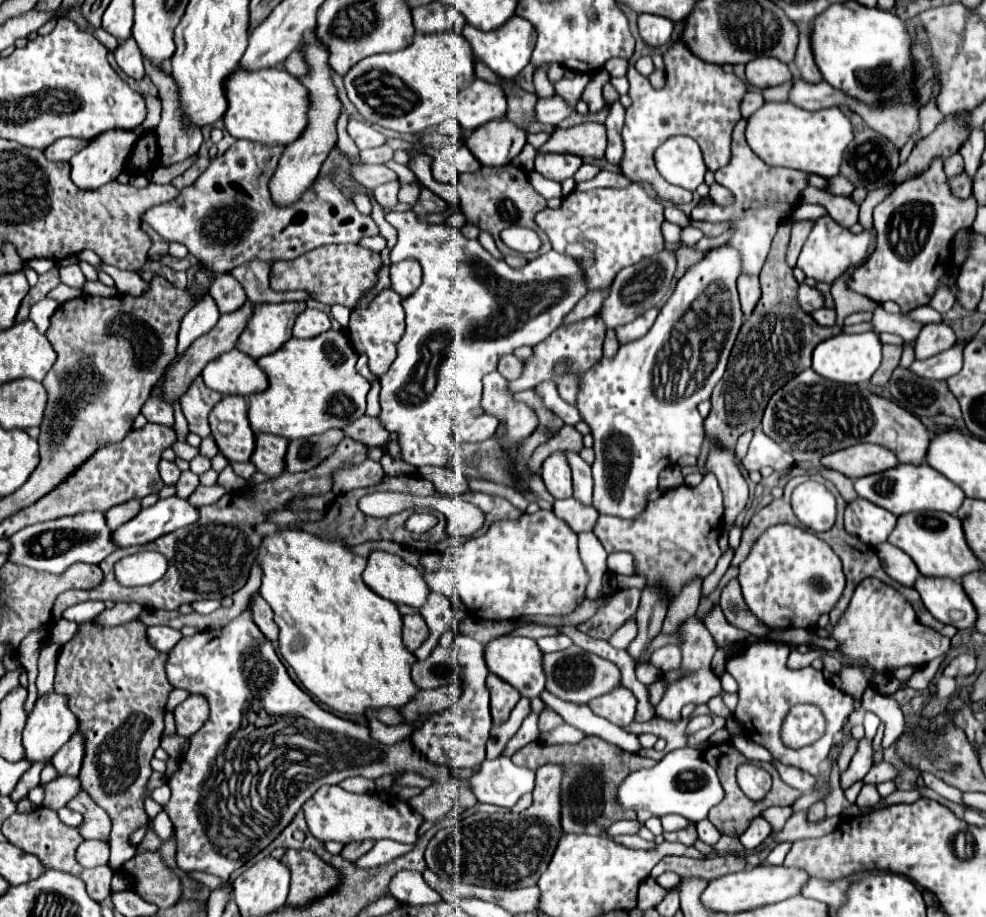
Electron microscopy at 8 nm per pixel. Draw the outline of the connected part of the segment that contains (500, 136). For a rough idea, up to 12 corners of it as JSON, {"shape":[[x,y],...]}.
{"shape":[[491,120],[467,148],[483,166],[509,164],[527,142],[523,128]]}

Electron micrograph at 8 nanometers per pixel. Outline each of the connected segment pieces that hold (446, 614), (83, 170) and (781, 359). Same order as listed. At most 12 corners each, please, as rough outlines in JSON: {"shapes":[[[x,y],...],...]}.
{"shapes":[[[429,590],[421,616],[429,626],[429,638],[415,652],[427,658],[449,630],[455,612],[449,598]],[[103,132],[69,160],[81,190],[113,182],[129,162],[133,132]],[[775,234],[761,298],[711,396],[705,430],[735,446],[769,398],[841,334],[799,306]]]}

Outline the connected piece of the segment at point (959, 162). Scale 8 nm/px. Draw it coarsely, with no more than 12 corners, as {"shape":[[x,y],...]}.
{"shape":[[949,156],[945,172],[949,178],[963,172],[963,156]]}

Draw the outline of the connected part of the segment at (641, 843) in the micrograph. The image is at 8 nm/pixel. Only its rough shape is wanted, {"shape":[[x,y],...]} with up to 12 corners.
{"shape":[[607,836],[625,848],[653,848],[639,836]]}

